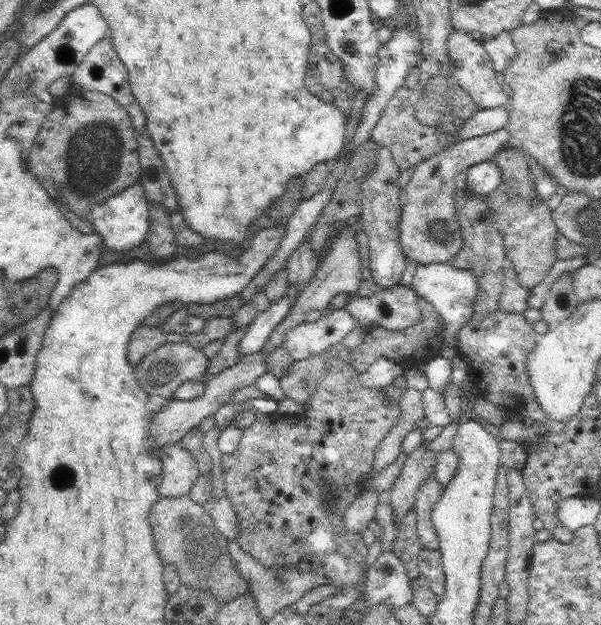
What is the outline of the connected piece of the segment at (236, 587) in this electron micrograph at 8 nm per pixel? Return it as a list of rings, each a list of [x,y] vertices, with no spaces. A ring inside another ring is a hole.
[[[187,495],[183,497],[159,497],[149,511],[149,525],[153,531],[153,545],[163,565],[173,565],[179,583],[185,587],[209,589],[211,597],[221,605],[249,591],[249,583],[237,573],[233,559],[229,557],[229,539],[211,523],[203,505],[193,503]]]

